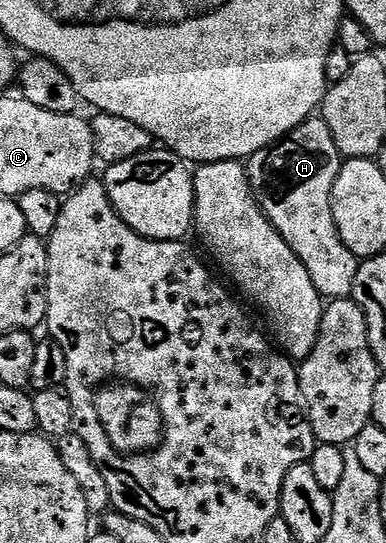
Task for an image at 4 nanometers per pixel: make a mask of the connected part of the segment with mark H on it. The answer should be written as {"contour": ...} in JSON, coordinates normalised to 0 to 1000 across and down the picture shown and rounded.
{"contour":[[[808,214],[795,223],[777,228],[756,247],[746,247],[741,254],[728,262],[715,262],[710,269],[699,271],[689,282],[661,284],[645,295],[645,319],[653,330],[666,331],[666,343],[674,352],[684,350],[692,359],[679,359],[676,378],[684,390],[692,394],[692,401],[699,403],[702,411],[712,414],[718,424],[728,427],[733,440],[751,449],[764,464],[769,464],[775,475],[790,486],[795,499],[811,508],[811,519],[821,523],[826,540],[837,543],[839,551],[847,552],[899,552],[917,543],[920,538],[920,517],[925,516],[925,505],[935,488],[933,477],[920,473],[920,468],[907,457],[889,446],[878,433],[878,422],[868,411],[868,398],[863,394],[863,376],[858,374],[858,363],[863,361],[863,339],[873,331],[873,324],[883,317],[894,293],[886,284],[878,282],[873,265],[868,263],[868,252],[863,243],[852,236],[852,228],[839,225],[834,215]]]}

